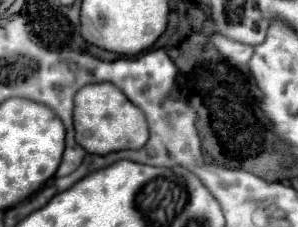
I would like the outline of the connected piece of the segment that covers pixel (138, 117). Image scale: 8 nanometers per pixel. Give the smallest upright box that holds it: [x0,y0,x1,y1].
[73,84,149,156]

